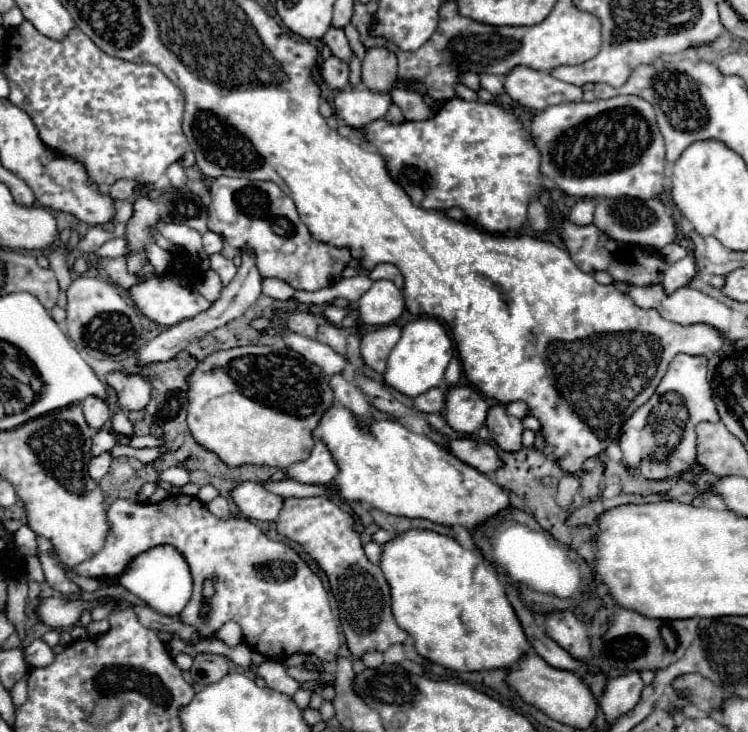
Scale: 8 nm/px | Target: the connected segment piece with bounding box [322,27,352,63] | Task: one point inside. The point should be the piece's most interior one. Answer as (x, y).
(334, 38)

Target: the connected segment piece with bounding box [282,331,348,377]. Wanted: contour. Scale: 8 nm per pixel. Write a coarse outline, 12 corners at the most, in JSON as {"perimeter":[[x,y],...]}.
{"perimeter":[[284,333],[296,353],[316,363],[326,377],[344,373],[348,361],[332,347]]}

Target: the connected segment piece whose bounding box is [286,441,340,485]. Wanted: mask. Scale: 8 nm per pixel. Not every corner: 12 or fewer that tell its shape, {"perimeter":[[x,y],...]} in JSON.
{"perimeter":[[316,441],[310,457],[286,469],[298,483],[330,483],[336,461]]}

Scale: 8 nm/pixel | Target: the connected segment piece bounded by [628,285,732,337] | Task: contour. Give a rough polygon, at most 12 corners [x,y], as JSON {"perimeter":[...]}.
{"perimeter":[[662,285],[628,295],[678,325],[704,323],[728,335],[732,309],[692,287]]}

